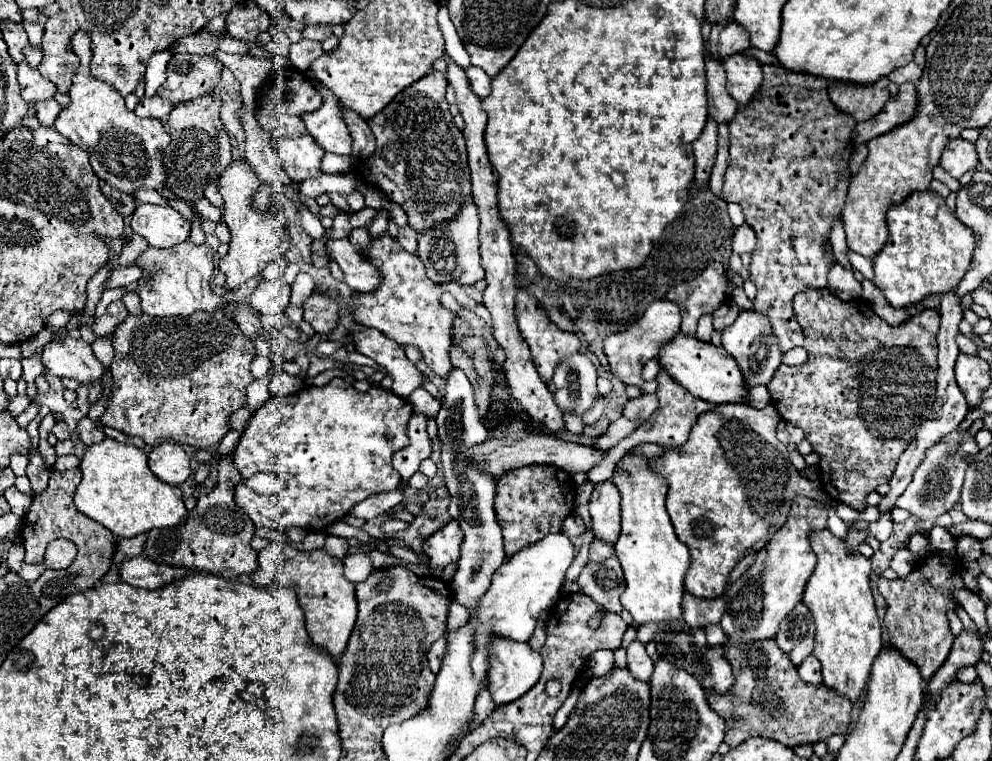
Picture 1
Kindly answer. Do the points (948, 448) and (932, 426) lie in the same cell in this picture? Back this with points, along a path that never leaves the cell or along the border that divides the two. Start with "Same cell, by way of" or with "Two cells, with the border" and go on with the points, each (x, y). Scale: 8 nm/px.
Two cells, with the border (909, 486), (915, 471), (919, 468), (919, 465), (923, 464), (926, 452), (931, 447), (938, 445), (939, 441), (942, 441), (951, 431), (957, 430)

